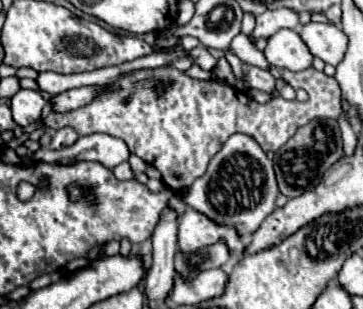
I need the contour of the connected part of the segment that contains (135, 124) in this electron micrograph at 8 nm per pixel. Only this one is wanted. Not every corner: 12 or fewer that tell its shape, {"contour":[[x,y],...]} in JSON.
{"contour":[[173,66],[133,70],[45,126],[103,132],[175,194],[237,132],[277,152],[341,114],[335,78],[257,104]]}

